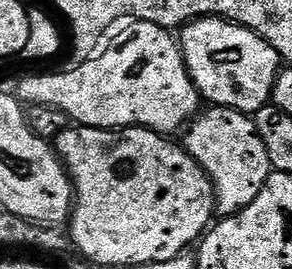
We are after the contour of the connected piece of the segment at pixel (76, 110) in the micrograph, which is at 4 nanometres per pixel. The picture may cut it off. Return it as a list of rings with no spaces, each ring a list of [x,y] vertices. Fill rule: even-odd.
[[[134,20],[129,26],[132,33],[124,37],[119,46],[112,46],[106,51],[103,49],[89,62],[71,65],[71,70],[62,70],[59,74],[30,74],[27,78],[20,79],[18,90],[16,89],[18,101],[31,107],[47,106],[48,109],[58,109],[67,115],[71,123],[79,126],[95,126],[101,130],[142,126],[145,130],[154,130],[163,136],[174,136],[200,110],[200,95],[190,79],[179,39],[175,35],[173,38],[169,29],[151,22]]]

